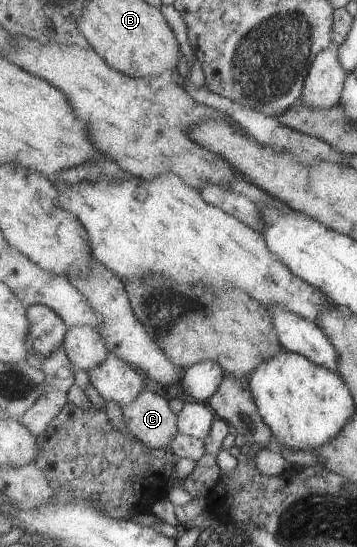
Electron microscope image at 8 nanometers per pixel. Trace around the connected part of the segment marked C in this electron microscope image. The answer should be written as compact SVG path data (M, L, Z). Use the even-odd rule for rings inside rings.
M143 391L130 405L122 407L127 429L151 448L168 450L179 432L178 415L170 402L151 391Z

